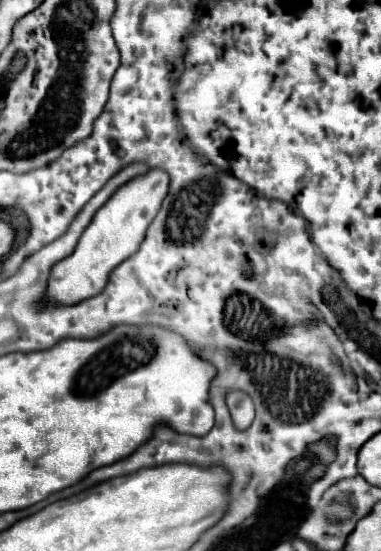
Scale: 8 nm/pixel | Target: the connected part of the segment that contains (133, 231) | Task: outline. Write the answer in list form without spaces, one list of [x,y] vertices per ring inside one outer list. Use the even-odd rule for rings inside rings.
[[[148,169],[144,175],[136,175],[134,181],[128,181],[128,185],[114,191],[114,197],[106,201],[106,207],[98,209],[94,221],[84,229],[76,251],[52,267],[46,301],[74,305],[82,299],[98,295],[104,289],[110,271],[124,259],[128,259],[134,251],[138,251],[138,245],[142,243],[150,221],[162,207],[168,185],[170,177],[164,169]]]

